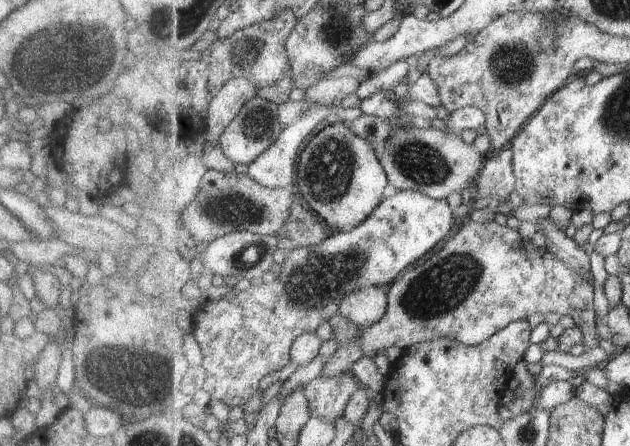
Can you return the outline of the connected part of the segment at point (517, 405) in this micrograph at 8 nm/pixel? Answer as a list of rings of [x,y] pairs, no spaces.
[[[523,359],[513,368],[515,379],[520,382],[519,388],[515,391],[515,400],[513,404],[504,406],[499,414],[504,421],[514,419],[517,415],[528,411],[534,403],[534,400],[543,390],[536,386],[536,376],[531,374],[528,369],[528,363]]]

